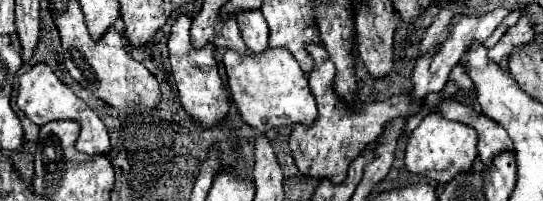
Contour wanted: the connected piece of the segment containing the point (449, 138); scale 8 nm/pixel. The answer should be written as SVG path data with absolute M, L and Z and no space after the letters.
M427 114L417 126L407 142L405 150L405 166L409 172L431 178L435 182L447 184L459 172L469 172L477 158L477 132L461 122L443 120L439 114Z

